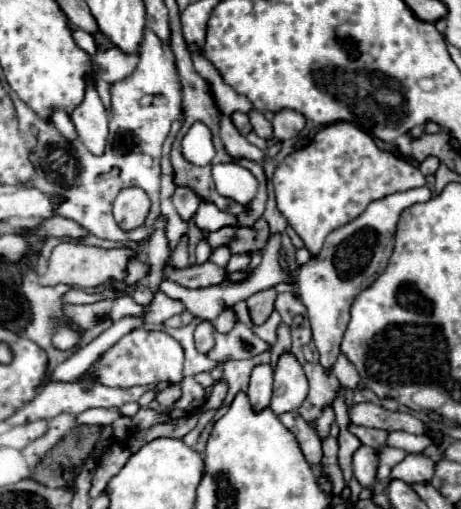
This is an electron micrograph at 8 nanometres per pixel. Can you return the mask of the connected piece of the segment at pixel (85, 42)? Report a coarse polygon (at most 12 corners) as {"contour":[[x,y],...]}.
{"contour":[[71,22],[76,44],[90,55],[97,48],[94,36],[82,31]]}

